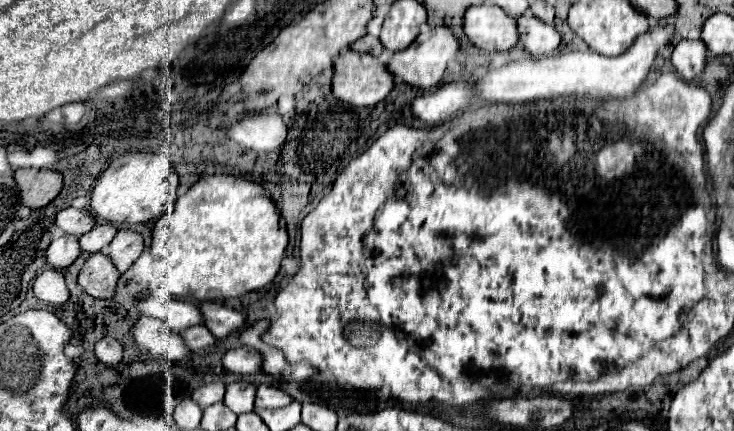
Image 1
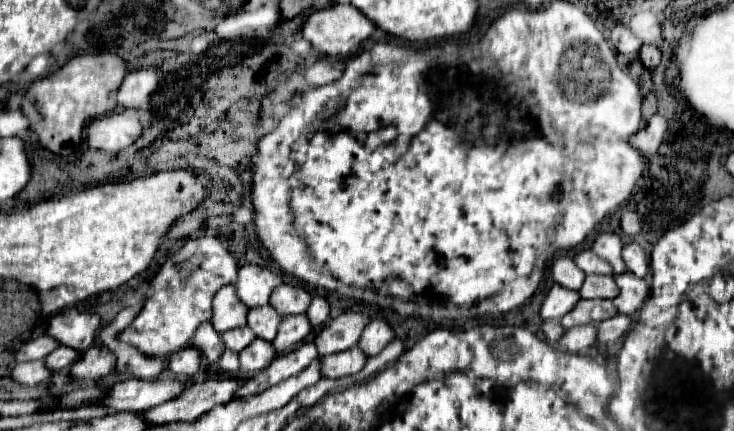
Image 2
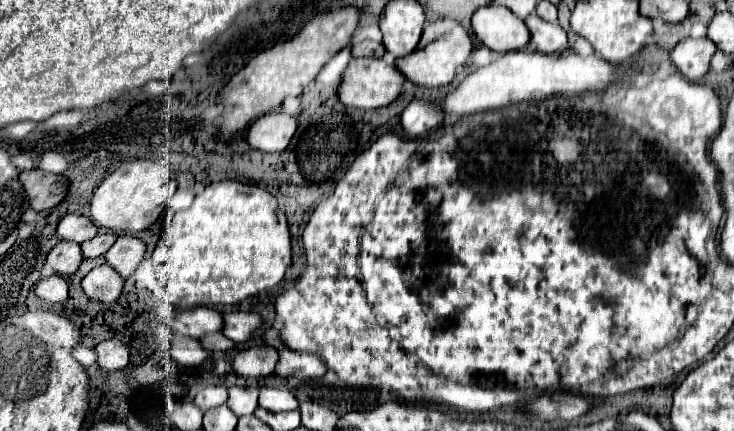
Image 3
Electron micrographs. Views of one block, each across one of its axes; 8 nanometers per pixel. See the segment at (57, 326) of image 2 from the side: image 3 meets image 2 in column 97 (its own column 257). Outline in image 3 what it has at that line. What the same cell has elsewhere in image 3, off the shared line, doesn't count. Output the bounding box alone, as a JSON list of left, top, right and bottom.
[222,312,262,342]

